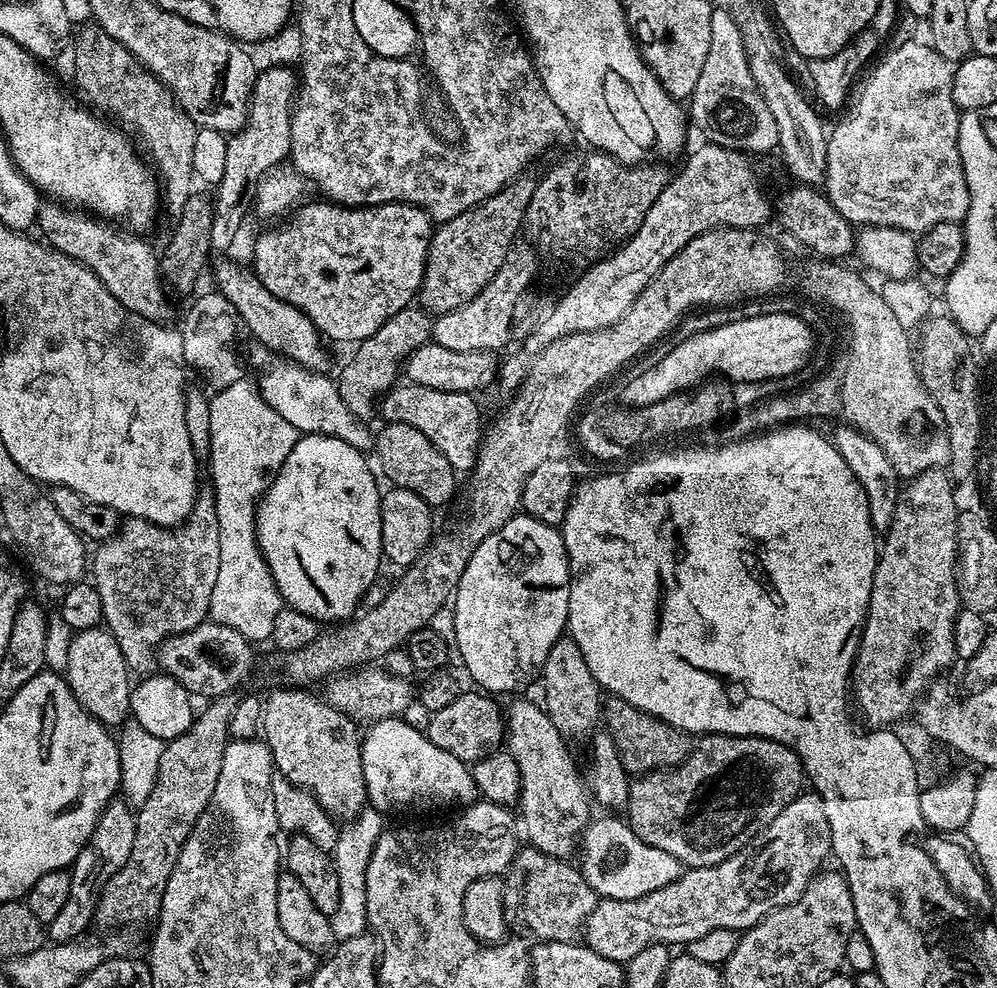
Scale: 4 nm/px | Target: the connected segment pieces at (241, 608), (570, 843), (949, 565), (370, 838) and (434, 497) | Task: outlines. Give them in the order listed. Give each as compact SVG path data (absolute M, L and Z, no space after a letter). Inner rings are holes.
M243 378L234 382L228 389L217 391L209 399L210 412L210 459L212 458L212 483L210 489L216 496L218 514L218 546L220 561L218 562L218 582L214 582L212 607L210 616L215 623L225 624L238 634L242 634L250 642L267 641L274 630L274 617L282 606L280 592L276 589L274 578L268 569L264 555L260 553L260 544L256 540L256 505L260 497L267 492L272 479L280 473L280 467L286 462L290 450L294 450L298 433L278 410L274 410L261 389L256 388Z
M516 700L506 708L506 751L514 758L520 771L520 798L518 809L524 815L524 828L528 831L531 847L547 856L556 856L559 860L568 860L571 852L577 851L582 840L582 833L590 823L588 804L590 793L585 777L576 769L576 760L572 757L569 741L554 726L547 712L539 703L531 704L528 700Z
M931 468L911 477L897 498L893 522L886 531L888 541L883 541L878 552L868 618L850 677L855 711L857 708L876 730L892 726L907 712L909 715L939 677L936 675L957 659L952 635L954 618L962 605L956 585L958 502L952 490L953 480L944 468Z
M366 806L358 813L356 819L347 825L348 828L340 837L337 835L336 856L334 852L334 867L338 886L340 887L340 901L338 910L330 917L332 921L332 935L337 941L354 938L365 931L368 923L366 914L366 866L370 862L370 854L378 842L378 838L386 831L385 817L379 810Z
M388 422L383 426L385 428L378 432L374 440L374 456L380 459L380 468L389 480L387 483L410 490L410 494L418 494L418 498L422 498L422 502L426 502L433 510L450 503L456 492L458 473L438 450L438 446L434 446L434 442L430 442L422 430L414 430L414 426L409 424Z

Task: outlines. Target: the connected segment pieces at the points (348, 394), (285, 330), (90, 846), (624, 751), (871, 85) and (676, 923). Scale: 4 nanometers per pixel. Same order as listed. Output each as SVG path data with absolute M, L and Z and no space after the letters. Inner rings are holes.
M409 306L398 310L370 338L359 341L355 345L356 353L352 361L338 375L338 387L342 402L346 402L346 410L360 420L371 421L371 416L378 412L378 401L392 391L397 383L396 375L401 375L402 365L414 350L432 340L433 317L419 306Z
M220 264L216 268L215 287L237 308L243 327L247 331L249 328L266 347L273 348L283 359L301 364L303 368L323 369L328 356L324 353L322 333L316 329L314 322L302 310L270 294L255 271L247 271L243 272L236 264Z
M113 799L103 812L92 832L91 841L80 851L78 858L70 866L70 895L66 897L66 906L46 925L46 936L53 944L64 944L79 941L88 926L92 926L96 915L96 907L100 901L102 890L126 866L126 858L130 858L130 850L136 837L136 818L123 799Z
M617 696L603 701L602 724L612 737L624 771L632 778L647 776L649 772L675 768L691 754L694 747L693 737L689 733L669 724L663 724L657 716L646 714Z
M916 38L906 42L906 46L898 46L888 50L888 53L886 52L879 57L879 60L881 59L880 65L869 74L868 81L861 86L860 97L857 98L852 113L833 132L831 130L827 137L828 152L825 154L826 170L822 183L823 191L826 193L828 201L838 210L838 214L845 216L853 226L894 227L911 234L919 234L938 226L938 222L963 221L970 206L970 190L966 182L966 174L964 173L960 147L958 146L962 112L961 109L957 108L952 93L953 65L946 58L942 58L942 54L934 51L931 43L919 44L919 39Z
M815 790L801 791L800 795L796 797L794 802L790 802L790 806L786 806L786 810L782 810L782 814L778 814L778 818L774 818L774 822L770 822L770 826L766 826L757 834L754 839L749 840L748 845L740 852L736 852L730 858L726 858L722 862L718 862L714 866L702 866L701 868L688 868L684 870L680 879L670 882L661 889L654 890L652 893L646 894L644 897L638 897L637 900L607 900L597 899L594 910L590 914L590 918L586 918L582 929L583 943L590 950L594 950L594 954L602 954L602 958L610 958L615 964L624 966L629 960L635 958L636 955L641 954L642 950L652 944L664 944L667 946L687 946L690 942L694 942L694 938L702 938L702 934L710 934L710 930L734 930L738 933L743 933L745 930L752 928L760 920L766 919L775 908L786 906L790 902L794 902L806 890L806 886L812 877L821 871L824 859L829 859L832 850L832 839L830 838L830 822L826 822L826 810L822 798Z

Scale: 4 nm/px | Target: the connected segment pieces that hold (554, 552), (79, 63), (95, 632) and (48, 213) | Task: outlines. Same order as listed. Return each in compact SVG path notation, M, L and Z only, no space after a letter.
M517 514L506 526L494 530L474 550L454 593L454 627L462 656L462 668L485 693L512 692L541 675L546 654L568 626L570 569L559 527L543 524L533 516Z
M98 26L91 27L82 29L80 37L76 36L74 40L79 99L85 105L95 106L101 113L109 112L104 113L109 117L117 116L112 118L121 125L129 124L140 135L140 140L148 151L147 159L162 185L163 207L168 207L169 217L178 217L182 214L182 206L186 206L186 202L194 194L192 180L195 181L197 175L193 151L197 126L176 103L168 87L151 70L137 62L134 54L130 54L130 50L122 46L122 42L118 42Z
M99 626L77 631L72 636L66 679L74 698L101 724L120 726L129 719L129 704L134 684L133 681L128 681L130 673L124 655L111 632Z
M59 202L41 203L36 224L44 231L43 239L51 247L78 261L83 268L90 269L100 279L102 286L106 286L106 290L110 290L110 294L114 294L114 298L118 298L118 302L122 302L129 312L157 322L169 319L169 293L160 275L158 252L144 241L147 239L115 223Z

